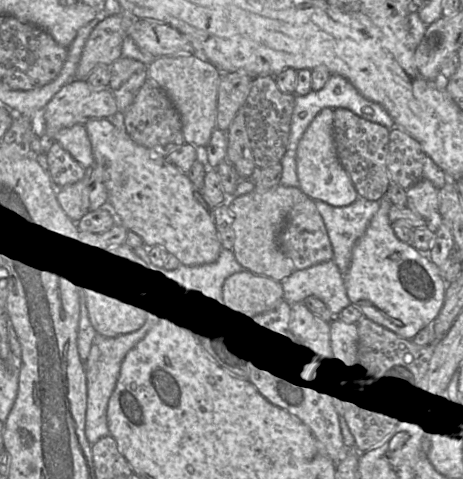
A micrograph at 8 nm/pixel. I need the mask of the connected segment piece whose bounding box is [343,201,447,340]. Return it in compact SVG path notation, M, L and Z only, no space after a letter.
M380 201L380 208L370 221L365 233L355 244L350 267L343 275L347 296L367 319L391 330L404 339L412 340L417 333L432 325L439 315L444 299L446 281L427 253L420 253L412 245L400 241L389 220L391 201Z

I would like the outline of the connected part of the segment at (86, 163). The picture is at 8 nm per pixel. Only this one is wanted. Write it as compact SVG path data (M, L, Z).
M76 124L60 130L53 141L68 151L84 169L89 170L94 166L92 147L84 125Z

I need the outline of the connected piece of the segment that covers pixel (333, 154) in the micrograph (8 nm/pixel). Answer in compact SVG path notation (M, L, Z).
M332 108L322 109L304 132L297 148L297 177L301 191L311 199L320 200L335 207L344 207L354 203L359 196L337 156L333 117Z

